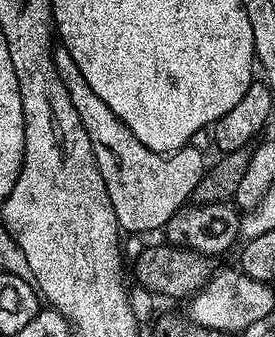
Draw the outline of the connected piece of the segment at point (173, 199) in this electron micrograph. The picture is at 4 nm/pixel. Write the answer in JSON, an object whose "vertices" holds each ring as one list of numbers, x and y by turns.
{"vertices":[[67,73,63,75,63,84,67,86,73,109,77,109,77,117,81,117,85,133,89,133,97,169,105,181,105,189,120,228,124,232,166,228,169,217,173,217,175,211,180,211,195,194,205,170,202,153,195,145,167,154,153,151,133,137,127,124,122,123,93,89,89,89,89,81,85,81,85,77,78,73]]}

